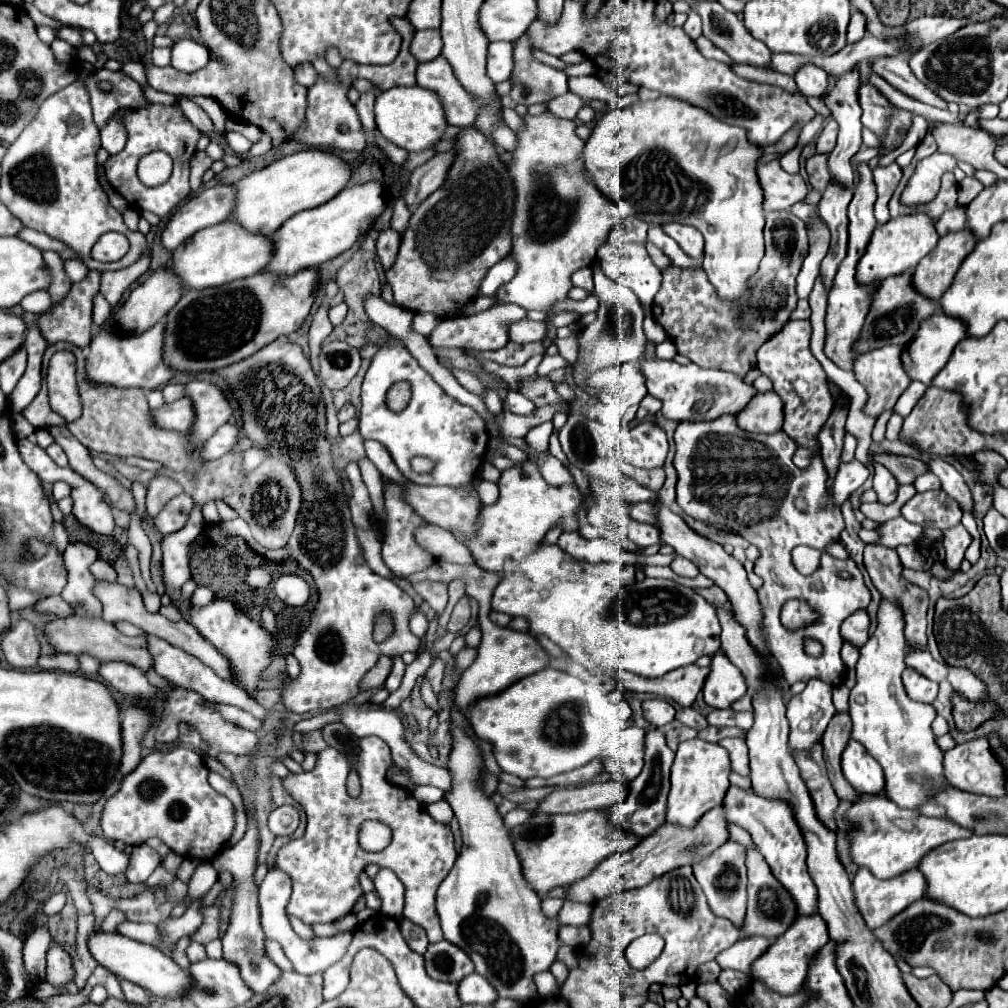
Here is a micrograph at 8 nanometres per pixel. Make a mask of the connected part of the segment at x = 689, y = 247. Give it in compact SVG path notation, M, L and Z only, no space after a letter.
M669 224L667 232L687 256L691 258L703 256L703 234L697 228L685 224Z

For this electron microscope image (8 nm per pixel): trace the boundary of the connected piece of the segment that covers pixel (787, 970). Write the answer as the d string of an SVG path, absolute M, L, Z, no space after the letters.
M819 912L801 916L793 922L793 926L781 938L773 940L771 948L759 960L755 960L753 978L761 978L769 988L779 990L779 994L795 994L795 992L803 990L801 986L807 980L809 964L813 962L817 952L825 946L825 942L829 942L829 940L831 938L829 938L827 924Z

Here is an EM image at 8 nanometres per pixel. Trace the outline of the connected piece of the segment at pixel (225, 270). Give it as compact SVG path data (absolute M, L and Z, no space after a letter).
M225 220L221 224L199 230L181 250L173 252L173 260L167 264L173 272L181 276L187 288L203 290L221 286L239 278L253 276L261 272L273 256L273 242L265 234L249 232L235 220Z

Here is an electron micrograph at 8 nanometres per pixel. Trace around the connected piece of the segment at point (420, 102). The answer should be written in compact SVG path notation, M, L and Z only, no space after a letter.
M395 86L385 92L379 92L375 100L375 124L377 124L377 130L389 142L409 152L421 152L425 148L435 146L447 128L441 102L437 102L437 96L421 86L413 86L413 88Z

